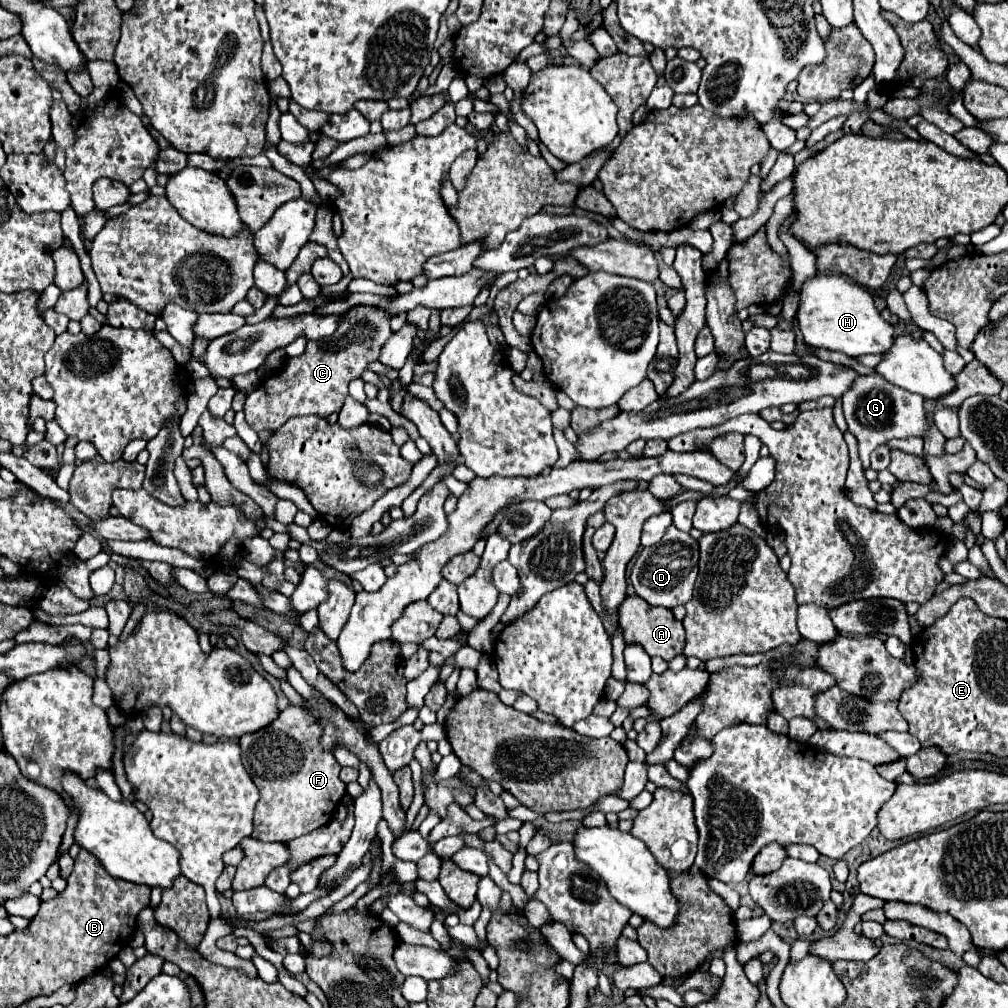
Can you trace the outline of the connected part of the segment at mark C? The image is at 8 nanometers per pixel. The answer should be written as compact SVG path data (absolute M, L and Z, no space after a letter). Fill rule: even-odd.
M353 306L339 328L323 338L307 342L307 348L297 358L287 358L285 364L275 372L263 378L259 388L255 388L245 400L245 420L255 432L277 430L291 416L315 414L327 418L333 412L343 408L345 398L349 396L349 382L361 378L367 370L367 364L379 360L381 346L393 336L391 320L379 312L375 306Z

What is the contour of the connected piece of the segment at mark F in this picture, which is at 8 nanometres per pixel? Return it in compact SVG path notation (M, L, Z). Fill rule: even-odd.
M289 706L267 728L239 740L243 766L261 794L255 806L253 838L287 842L333 820L333 812L345 794L345 784L339 780L339 762L321 748L319 736L321 728L315 718L297 706Z

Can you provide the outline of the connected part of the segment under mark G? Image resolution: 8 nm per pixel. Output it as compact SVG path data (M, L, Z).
M877 374L859 376L859 380L855 380L853 388L843 394L843 414L849 424L849 430L859 440L859 458L865 470L871 468L869 456L879 444L885 444L891 438L911 438L911 436L925 438L927 436L929 420L923 404L925 404L923 396L907 392L905 388L899 388Z

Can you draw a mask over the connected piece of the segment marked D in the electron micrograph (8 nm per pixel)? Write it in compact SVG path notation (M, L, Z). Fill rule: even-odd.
M671 524L659 544L647 546L639 552L631 568L631 584L637 596L647 600L651 606L673 608L677 604L687 604L691 600L693 584L697 578L697 560L699 560L697 540L693 540L687 532L681 532Z

